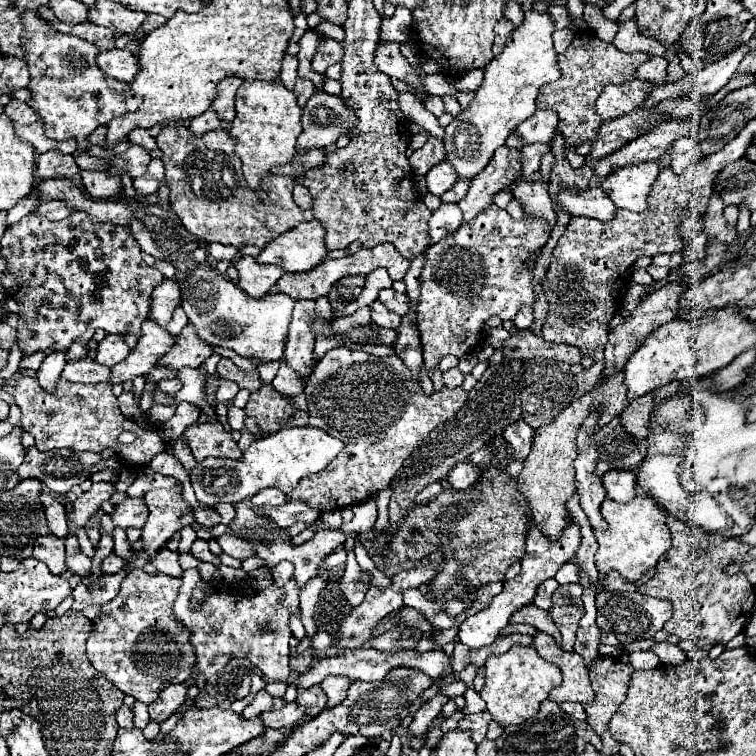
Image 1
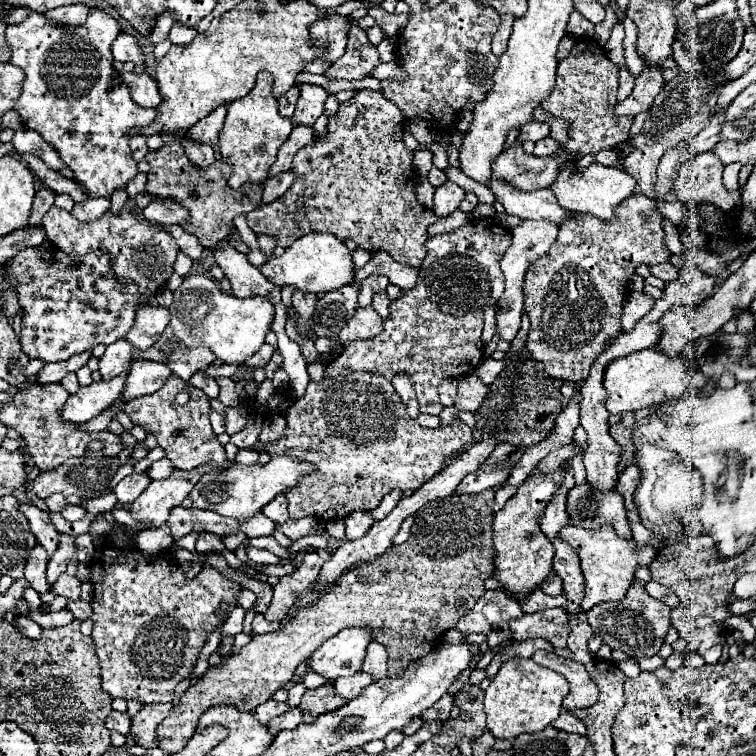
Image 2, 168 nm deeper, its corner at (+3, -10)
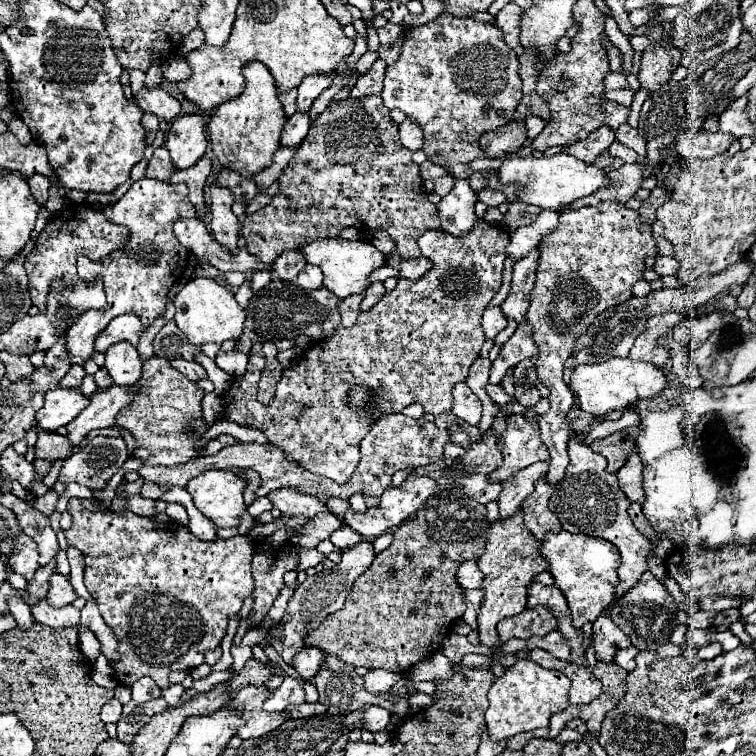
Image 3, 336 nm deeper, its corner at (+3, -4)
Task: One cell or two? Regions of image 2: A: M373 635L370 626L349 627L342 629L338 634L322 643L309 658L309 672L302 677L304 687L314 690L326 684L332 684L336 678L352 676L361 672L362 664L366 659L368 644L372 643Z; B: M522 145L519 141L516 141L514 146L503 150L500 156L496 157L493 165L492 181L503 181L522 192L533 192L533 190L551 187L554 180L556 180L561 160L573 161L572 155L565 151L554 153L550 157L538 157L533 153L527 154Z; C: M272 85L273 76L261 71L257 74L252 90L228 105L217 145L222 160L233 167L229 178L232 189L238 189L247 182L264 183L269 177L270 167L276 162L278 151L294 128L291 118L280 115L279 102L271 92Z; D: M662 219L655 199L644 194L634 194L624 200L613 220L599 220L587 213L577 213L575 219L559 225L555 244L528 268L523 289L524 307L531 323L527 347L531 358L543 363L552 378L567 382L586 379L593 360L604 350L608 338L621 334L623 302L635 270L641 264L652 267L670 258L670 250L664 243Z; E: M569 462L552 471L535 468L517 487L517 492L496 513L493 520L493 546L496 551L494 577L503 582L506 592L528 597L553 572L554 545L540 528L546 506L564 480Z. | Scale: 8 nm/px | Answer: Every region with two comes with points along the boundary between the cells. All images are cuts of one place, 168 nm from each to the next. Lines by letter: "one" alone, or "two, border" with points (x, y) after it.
A: two, border (310, 669), (327, 676), (332, 681)
B: one
C: one
D: one
E: one

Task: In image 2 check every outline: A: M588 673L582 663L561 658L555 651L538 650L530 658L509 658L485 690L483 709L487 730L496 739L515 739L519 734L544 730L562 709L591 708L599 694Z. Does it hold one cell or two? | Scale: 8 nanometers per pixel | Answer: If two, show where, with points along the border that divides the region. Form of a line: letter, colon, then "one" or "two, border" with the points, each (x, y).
A: two, border (530, 657), (536, 662), (557, 671), (567, 682), (568, 690), (561, 700), (563, 708)

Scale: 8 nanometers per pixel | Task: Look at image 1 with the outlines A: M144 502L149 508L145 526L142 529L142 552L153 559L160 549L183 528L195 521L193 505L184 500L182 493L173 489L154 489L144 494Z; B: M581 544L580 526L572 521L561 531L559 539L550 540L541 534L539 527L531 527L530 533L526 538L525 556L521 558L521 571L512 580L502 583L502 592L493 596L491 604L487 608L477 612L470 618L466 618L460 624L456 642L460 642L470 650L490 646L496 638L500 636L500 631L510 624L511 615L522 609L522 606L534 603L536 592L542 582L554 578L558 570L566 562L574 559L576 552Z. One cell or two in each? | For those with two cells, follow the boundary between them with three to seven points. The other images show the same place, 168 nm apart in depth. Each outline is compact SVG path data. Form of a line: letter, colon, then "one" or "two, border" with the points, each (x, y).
A: one
B: one

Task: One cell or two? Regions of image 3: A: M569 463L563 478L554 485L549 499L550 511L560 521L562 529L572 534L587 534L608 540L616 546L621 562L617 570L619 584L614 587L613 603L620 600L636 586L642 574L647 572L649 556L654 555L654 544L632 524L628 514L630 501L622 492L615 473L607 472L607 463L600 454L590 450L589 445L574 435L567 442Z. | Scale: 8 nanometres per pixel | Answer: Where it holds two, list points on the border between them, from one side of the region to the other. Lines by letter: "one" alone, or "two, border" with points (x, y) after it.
A: one

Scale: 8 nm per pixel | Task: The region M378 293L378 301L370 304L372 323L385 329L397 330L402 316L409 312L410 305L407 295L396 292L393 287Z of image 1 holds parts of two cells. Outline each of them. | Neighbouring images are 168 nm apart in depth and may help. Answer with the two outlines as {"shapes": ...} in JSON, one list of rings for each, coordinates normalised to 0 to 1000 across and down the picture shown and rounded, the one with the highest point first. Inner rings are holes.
{"shapes":[[[[520,380],[504,384],[500,388],[500,398],[508,402],[513,410],[528,415],[528,418],[538,417],[542,403],[537,389],[524,386]]],[[[495,398],[489,402],[489,415],[492,427],[499,429],[505,434],[516,434],[517,437],[525,437],[530,429],[532,418],[522,415],[522,413],[513,410],[508,402],[501,398]]]]}

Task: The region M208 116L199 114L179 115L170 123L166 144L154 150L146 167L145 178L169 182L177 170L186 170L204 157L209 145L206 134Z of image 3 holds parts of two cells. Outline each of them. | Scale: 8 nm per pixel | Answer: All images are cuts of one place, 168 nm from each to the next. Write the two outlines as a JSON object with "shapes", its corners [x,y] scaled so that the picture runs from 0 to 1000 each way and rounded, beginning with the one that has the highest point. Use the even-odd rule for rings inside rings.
{"shapes":[[[[263,151],[237,152],[225,163],[218,183],[218,197],[228,210],[229,224],[246,225],[270,208],[276,192],[272,177],[275,153]]],[[[214,193],[214,196],[210,194],[208,198],[204,198],[202,204],[204,206],[198,209],[193,221],[192,235],[224,241],[225,234],[234,225],[229,224],[228,210],[224,208],[222,198],[218,197],[218,193]]]]}

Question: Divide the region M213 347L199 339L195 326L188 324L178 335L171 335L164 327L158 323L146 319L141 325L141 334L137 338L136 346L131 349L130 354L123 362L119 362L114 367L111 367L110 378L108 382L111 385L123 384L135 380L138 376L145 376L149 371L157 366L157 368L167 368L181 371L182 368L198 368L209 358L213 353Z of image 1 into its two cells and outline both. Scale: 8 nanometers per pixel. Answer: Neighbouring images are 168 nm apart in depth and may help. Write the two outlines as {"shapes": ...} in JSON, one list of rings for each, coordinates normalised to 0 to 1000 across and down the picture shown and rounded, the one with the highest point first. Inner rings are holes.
{"shapes":[[[[193,422],[187,430],[187,442],[181,447],[180,458],[163,479],[147,485],[143,505],[147,509],[163,508],[179,503],[183,497],[192,497],[206,484],[210,474],[230,456],[233,443],[226,443],[209,427]]],[[[247,427],[238,442],[233,443],[230,456],[210,474],[206,484],[226,491],[239,491],[245,485],[262,487],[282,466],[282,459],[263,448],[258,431]]]]}

